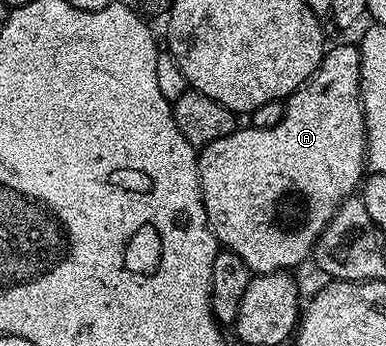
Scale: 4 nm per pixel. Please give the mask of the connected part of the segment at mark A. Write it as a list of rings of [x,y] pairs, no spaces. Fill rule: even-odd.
[[[354,43],[351,44],[339,44],[336,48],[328,47],[323,53],[323,61],[317,66],[317,70],[307,81],[294,92],[292,96],[287,97],[283,106],[283,117],[281,122],[277,122],[277,126],[269,126],[268,128],[252,128],[250,126],[239,126],[233,134],[229,134],[225,138],[217,138],[217,142],[209,142],[204,148],[198,149],[197,159],[199,162],[199,185],[201,186],[201,194],[203,195],[203,205],[205,206],[205,214],[207,215],[207,221],[211,227],[211,232],[215,235],[216,241],[226,251],[237,254],[237,258],[242,258],[245,262],[245,266],[249,266],[252,273],[258,274],[261,272],[286,272],[288,270],[295,270],[295,267],[302,262],[303,259],[310,257],[315,250],[315,243],[319,241],[319,235],[322,234],[327,227],[329,227],[332,218],[335,216],[335,211],[342,206],[350,198],[350,196],[356,195],[357,189],[360,187],[361,181],[365,176],[365,161],[367,158],[367,127],[365,126],[365,118],[363,117],[363,97],[359,91],[359,79],[361,78],[361,58],[359,57],[358,47]]]

